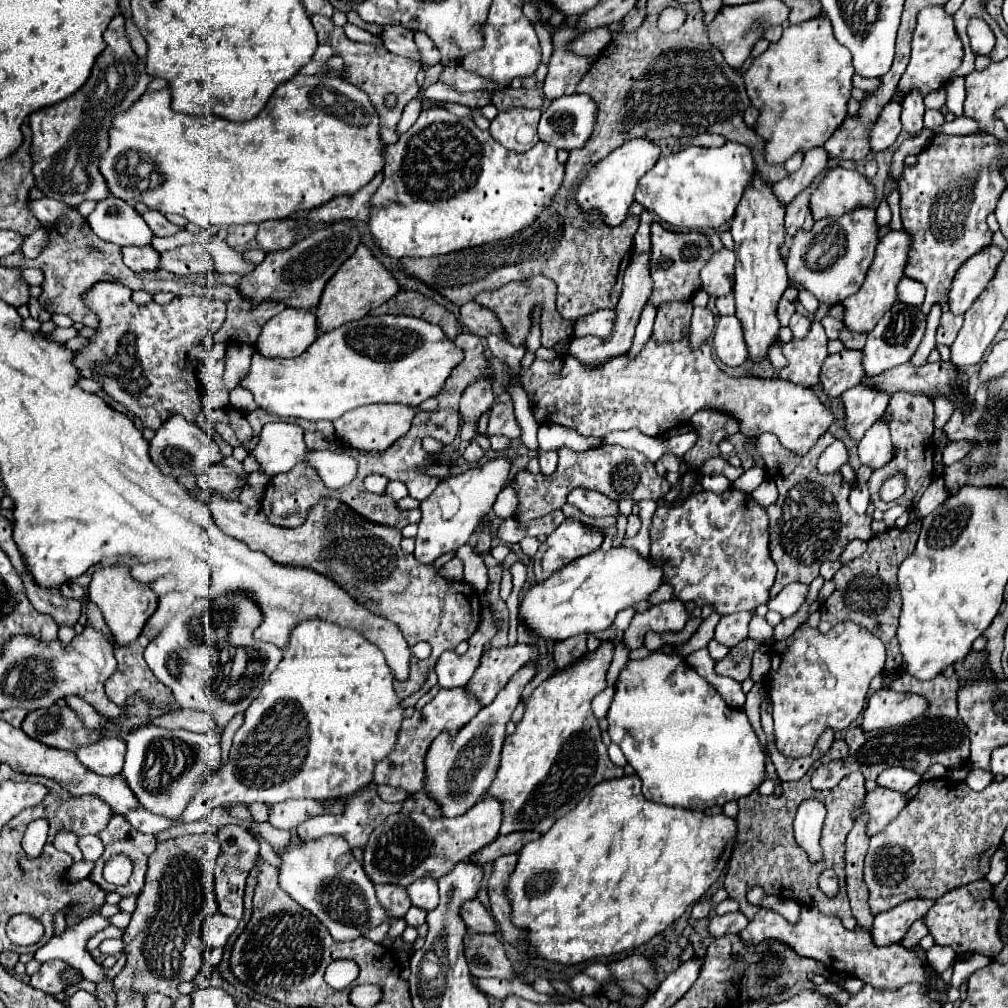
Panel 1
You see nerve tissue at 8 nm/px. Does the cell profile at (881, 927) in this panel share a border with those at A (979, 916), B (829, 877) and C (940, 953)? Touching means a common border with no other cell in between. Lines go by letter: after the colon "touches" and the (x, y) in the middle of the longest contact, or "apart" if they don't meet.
A: touches (929, 909)
B: apart
C: apart

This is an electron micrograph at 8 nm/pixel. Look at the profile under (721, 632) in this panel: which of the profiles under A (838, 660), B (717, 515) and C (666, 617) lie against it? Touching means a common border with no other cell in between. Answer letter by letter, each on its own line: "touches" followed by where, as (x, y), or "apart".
A: apart
B: touches (738, 612)
C: apart

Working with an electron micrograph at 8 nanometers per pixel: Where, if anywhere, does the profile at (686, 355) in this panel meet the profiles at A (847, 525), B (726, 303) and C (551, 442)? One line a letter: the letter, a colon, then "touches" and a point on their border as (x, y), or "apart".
A: touches (788, 448)
B: apart
C: touches (570, 428)

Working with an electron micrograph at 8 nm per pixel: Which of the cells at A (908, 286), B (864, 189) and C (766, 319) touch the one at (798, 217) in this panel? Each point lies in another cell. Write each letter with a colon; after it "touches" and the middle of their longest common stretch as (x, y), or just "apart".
A: apart
B: touches (813, 191)
C: touches (785, 223)

